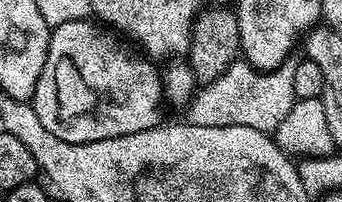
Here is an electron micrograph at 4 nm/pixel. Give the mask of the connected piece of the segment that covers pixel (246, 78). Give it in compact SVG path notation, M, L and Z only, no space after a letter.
M287 59L270 71L261 71L245 60L232 63L214 82L203 85L187 105L187 123L198 126L248 126L273 133L296 99L296 66Z

